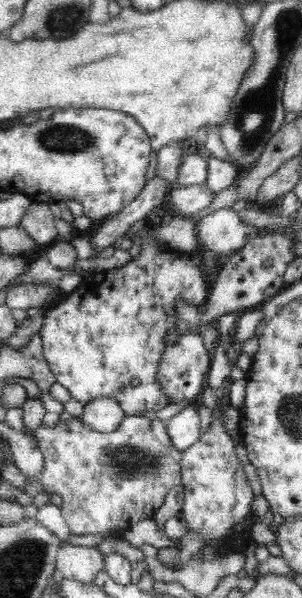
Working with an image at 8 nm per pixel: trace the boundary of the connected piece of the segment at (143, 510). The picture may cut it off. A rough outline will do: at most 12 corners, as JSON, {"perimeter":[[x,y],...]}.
{"perimeter":[[165,421],[31,432],[71,533],[122,533],[182,483]]}

